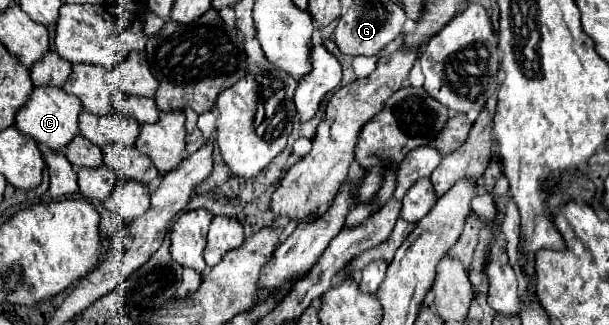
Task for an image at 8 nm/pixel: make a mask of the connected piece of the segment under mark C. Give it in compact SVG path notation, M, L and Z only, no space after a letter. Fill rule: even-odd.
M38 86L32 92L32 98L26 102L26 106L20 108L16 114L16 128L32 138L38 146L44 146L52 152L62 152L78 134L78 116L82 112L82 102L78 102L76 96L66 94L62 88L54 86Z

